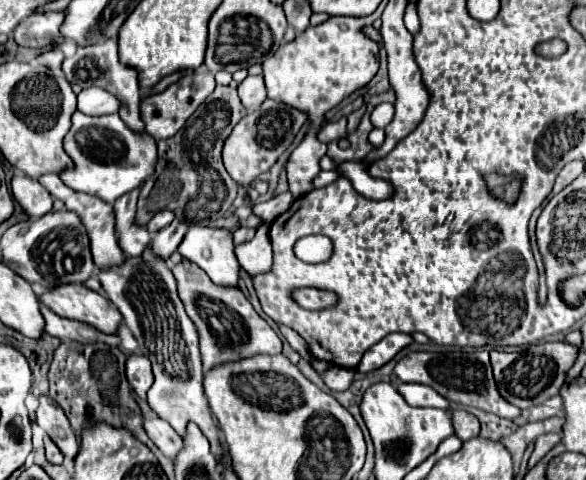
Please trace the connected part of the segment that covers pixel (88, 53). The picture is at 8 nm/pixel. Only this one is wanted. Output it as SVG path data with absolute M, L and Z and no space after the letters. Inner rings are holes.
M112 37L108 41L104 41L102 45L88 45L88 47L78 47L76 55L66 59L62 63L62 71L66 73L66 79L70 83L80 85L82 89L86 87L102 87L106 91L110 91L112 95L116 95L116 99L120 101L120 111L118 115L122 117L122 121L126 121L126 125L134 131L144 131L142 129L142 121L138 117L138 103L140 103L140 93L138 93L138 79L136 79L136 71L130 65L120 63L118 59L118 39Z

